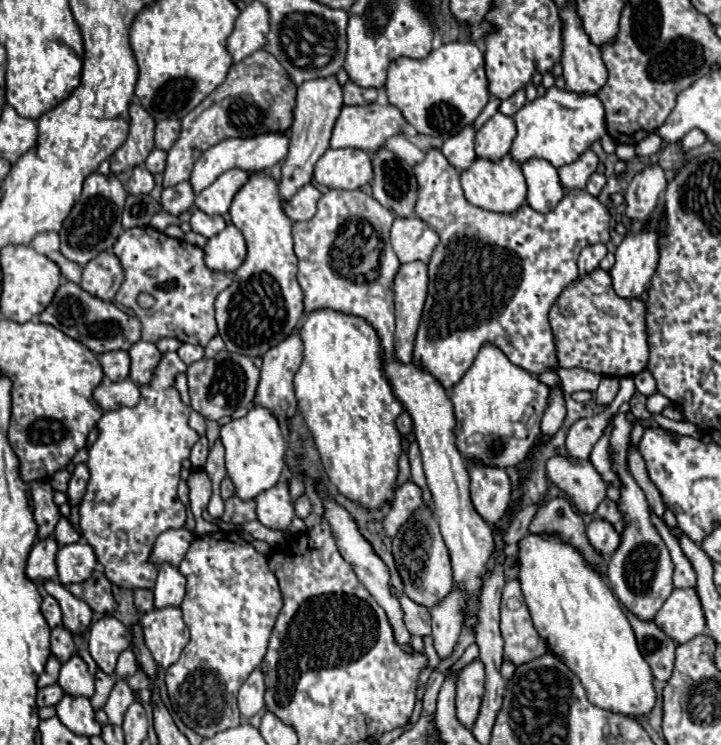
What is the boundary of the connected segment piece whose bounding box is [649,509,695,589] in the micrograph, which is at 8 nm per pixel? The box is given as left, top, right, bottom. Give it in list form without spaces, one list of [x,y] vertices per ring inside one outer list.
[[[649,509],[649,519],[653,523],[653,527],[657,527],[659,535],[665,539],[665,545],[669,547],[669,553],[671,553],[671,559],[673,559],[673,565],[675,565],[675,575],[673,575],[673,585],[677,589],[689,589],[689,587],[695,587],[695,571],[689,563],[689,559],[683,555],[681,547],[679,547],[679,541],[673,539],[673,535],[669,533],[667,525],[659,519],[659,515]]]

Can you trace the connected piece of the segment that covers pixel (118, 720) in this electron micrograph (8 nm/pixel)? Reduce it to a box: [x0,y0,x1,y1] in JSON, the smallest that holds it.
[105,679,135,725]

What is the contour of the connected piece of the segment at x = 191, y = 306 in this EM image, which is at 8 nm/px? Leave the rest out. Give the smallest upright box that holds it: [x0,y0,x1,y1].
[109,227,233,347]

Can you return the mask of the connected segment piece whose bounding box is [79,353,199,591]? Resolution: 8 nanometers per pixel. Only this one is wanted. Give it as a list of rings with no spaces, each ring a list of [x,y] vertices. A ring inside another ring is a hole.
[[[165,353],[155,369],[151,383],[139,387],[141,401],[135,407],[119,407],[105,413],[97,423],[99,437],[89,449],[87,465],[91,477],[87,483],[87,491],[79,503],[79,525],[83,539],[95,549],[105,577],[121,589],[153,589],[157,579],[157,565],[149,561],[153,543],[163,531],[181,529],[185,525],[187,509],[177,497],[177,485],[181,479],[181,463],[183,459],[189,459],[191,447],[199,441],[199,433],[187,425],[191,409],[181,401],[181,395],[175,389],[175,377],[185,371],[187,365],[179,359],[177,353]]]

